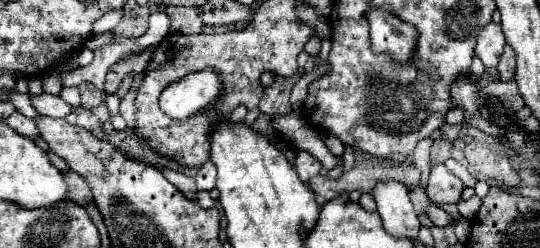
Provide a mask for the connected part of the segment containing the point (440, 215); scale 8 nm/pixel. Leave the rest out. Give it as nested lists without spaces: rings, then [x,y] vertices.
[[[429,205],[425,211],[427,211],[427,217],[431,219],[431,223],[437,225],[437,227],[445,227],[445,225],[451,221],[449,213],[445,213],[445,211],[443,211],[441,207],[437,207],[437,205]]]

